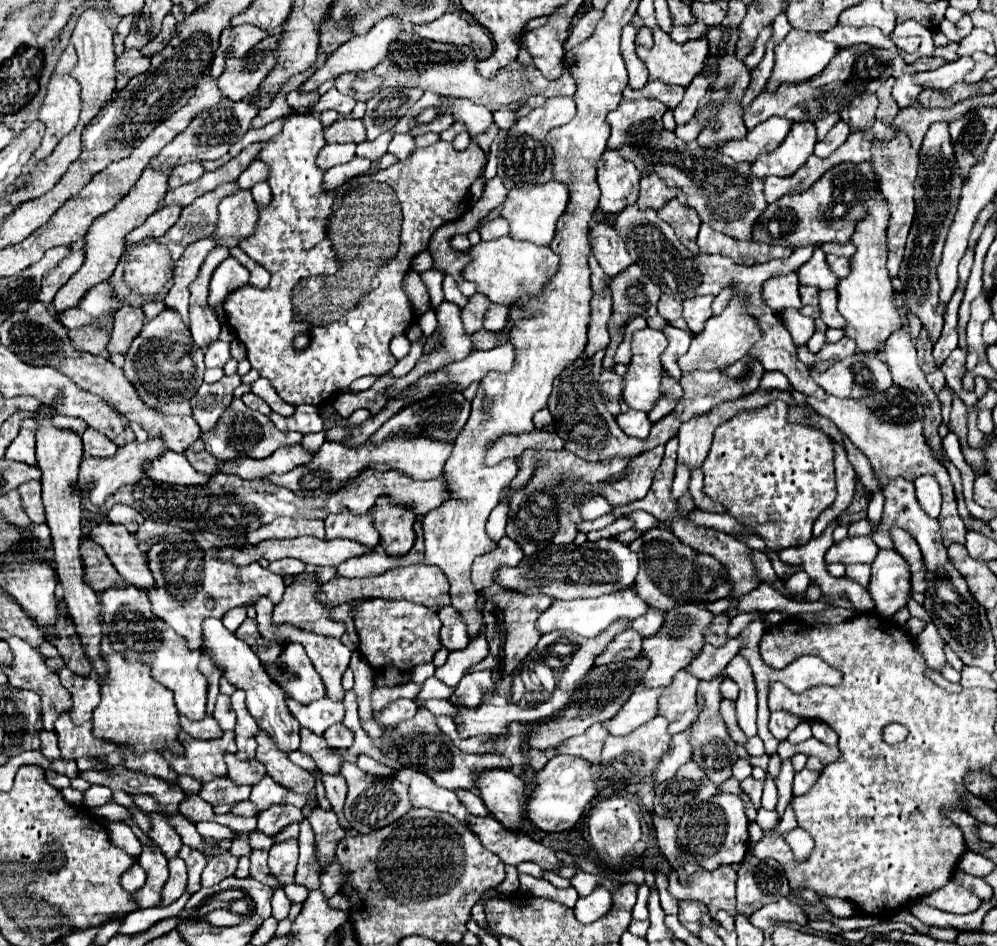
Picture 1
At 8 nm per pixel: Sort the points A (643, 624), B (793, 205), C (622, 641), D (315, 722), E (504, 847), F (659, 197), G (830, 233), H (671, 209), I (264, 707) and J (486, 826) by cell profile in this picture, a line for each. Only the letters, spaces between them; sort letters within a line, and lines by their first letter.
A
B G
C
D
E J
F
H
I

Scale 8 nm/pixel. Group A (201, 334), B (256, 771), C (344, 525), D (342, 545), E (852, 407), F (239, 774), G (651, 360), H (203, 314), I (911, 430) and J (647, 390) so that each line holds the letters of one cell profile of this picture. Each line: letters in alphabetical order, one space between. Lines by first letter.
A H
B F
C
D
E I
G J

